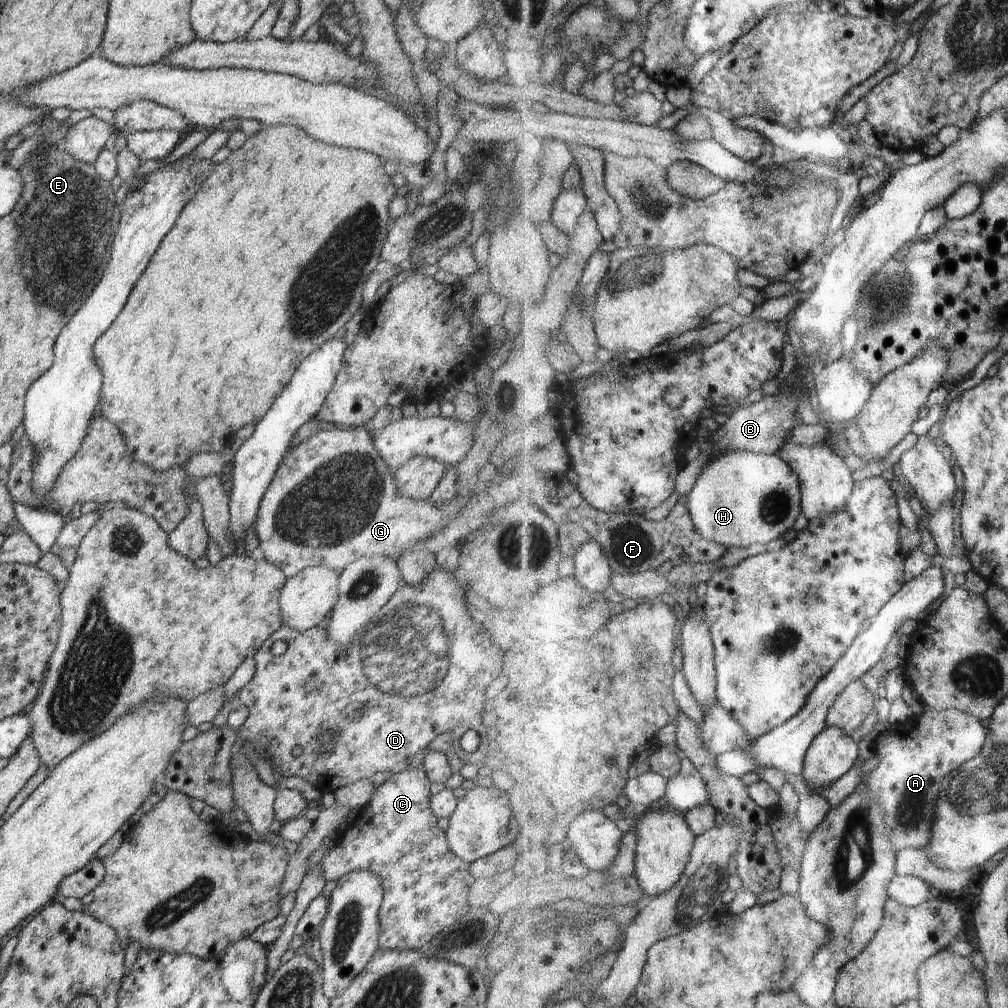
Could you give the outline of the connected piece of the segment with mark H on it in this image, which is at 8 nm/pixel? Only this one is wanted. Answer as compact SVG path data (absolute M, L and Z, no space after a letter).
M745 451L718 455L700 476L692 495L688 497L688 506L700 535L711 542L737 548L750 548L751 545L770 543L781 537L780 534L794 529L796 520L802 516L801 477L780 455Z

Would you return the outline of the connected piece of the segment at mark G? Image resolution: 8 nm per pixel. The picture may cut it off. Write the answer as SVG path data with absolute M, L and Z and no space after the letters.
M337 426L334 430L318 431L317 434L313 434L308 440L294 446L294 448L290 447L289 452L284 456L276 472L275 478L272 480L270 487L266 490L260 502L257 518L255 519L254 526L257 533L258 546L264 550L264 559L276 564L278 568L283 570L283 574L287 578L291 578L304 568L317 565L323 565L331 570L341 572L348 564L363 557L383 555L384 557L396 560L404 552L412 550L412 548L421 544L427 537L434 535L439 529L445 527L465 507L466 503L460 501L457 496L446 505L434 505L429 499L416 501L402 497L397 492L393 474L394 472L386 467L386 464L384 464L376 448L373 446L373 437L363 427L340 428Z

